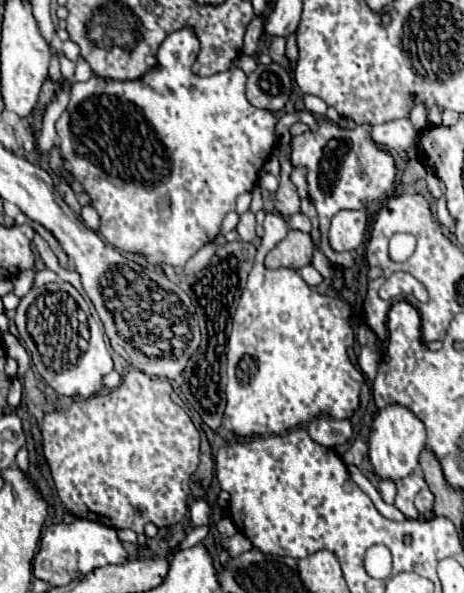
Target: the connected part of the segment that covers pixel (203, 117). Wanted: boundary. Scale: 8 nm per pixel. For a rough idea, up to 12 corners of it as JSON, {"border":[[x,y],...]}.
{"border":[[177,29],[55,123],[101,235],[185,265],[255,187],[277,117]]}

